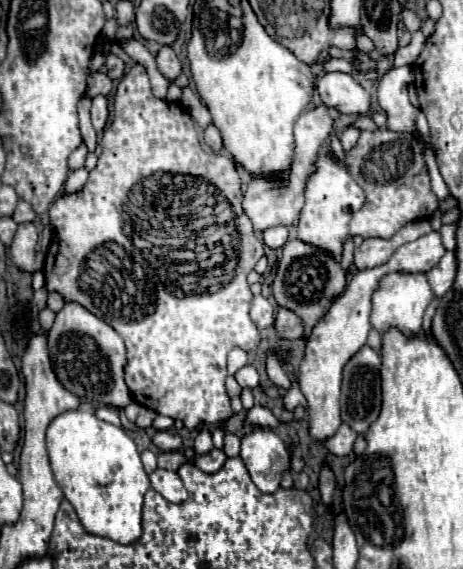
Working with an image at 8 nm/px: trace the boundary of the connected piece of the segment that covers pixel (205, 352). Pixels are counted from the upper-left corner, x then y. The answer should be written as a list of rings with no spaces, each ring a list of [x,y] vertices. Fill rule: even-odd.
[[[134,65],[118,83],[114,93],[114,121],[110,127],[104,129],[102,137],[102,155],[98,157],[96,169],[90,171],[90,177],[82,191],[74,195],[62,197],[62,213],[58,213],[58,201],[50,207],[50,225],[54,229],[54,237],[50,243],[50,249],[46,253],[44,263],[44,275],[46,275],[46,289],[48,293],[58,293],[64,301],[80,303],[90,313],[98,315],[98,319],[106,321],[112,329],[118,331],[118,335],[124,339],[128,349],[128,365],[126,365],[126,385],[132,391],[134,401],[138,401],[144,407],[154,409],[160,415],[168,415],[172,419],[180,419],[188,429],[198,429],[204,425],[218,425],[232,415],[230,397],[224,393],[224,379],[226,379],[226,357],[234,347],[240,347],[244,351],[252,351],[260,343],[260,331],[256,323],[250,319],[250,303],[252,303],[252,291],[246,281],[246,275],[254,269],[256,261],[264,255],[264,245],[256,239],[252,223],[248,215],[242,211],[242,189],[240,189],[240,177],[234,167],[234,163],[226,155],[216,155],[212,151],[206,151],[198,139],[198,133],[194,129],[192,117],[172,101],[156,99],[150,91],[150,79],[146,75],[146,69],[142,65]],[[154,247],[162,247],[164,257],[152,255]]]

